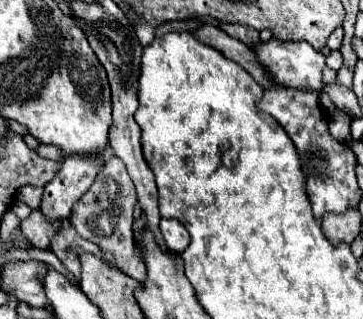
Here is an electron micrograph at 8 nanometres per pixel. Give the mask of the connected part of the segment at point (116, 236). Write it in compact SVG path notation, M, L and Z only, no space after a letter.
M111 156L105 160L103 168L99 170L99 176L95 178L91 190L87 190L77 200L77 206L73 206L73 214L69 214L69 222L83 240L101 246L101 250L105 252L111 252L115 266L123 274L143 282L145 266L135 256L135 248L133 248L133 228L131 226L133 226L133 206L135 204L137 204L137 194L125 170L125 164L117 156Z

